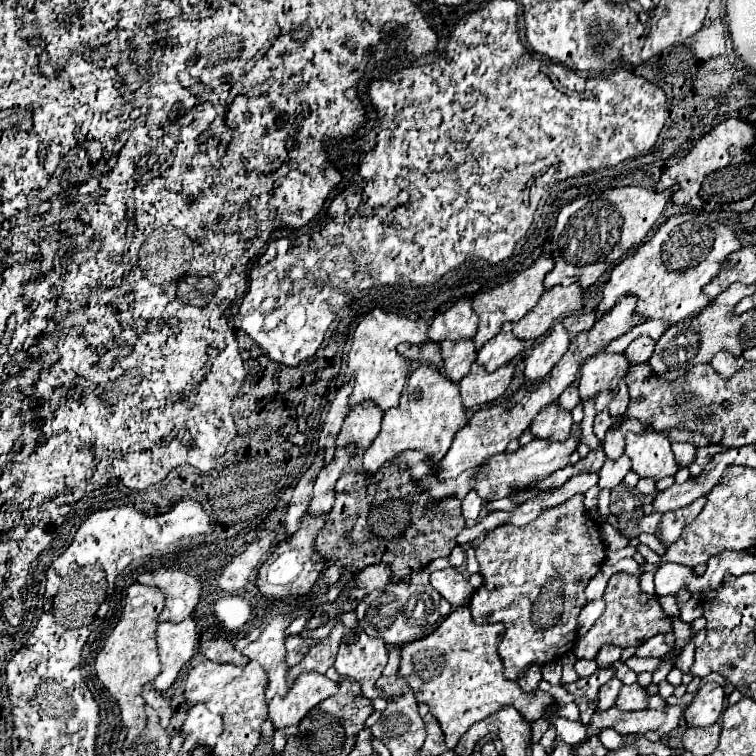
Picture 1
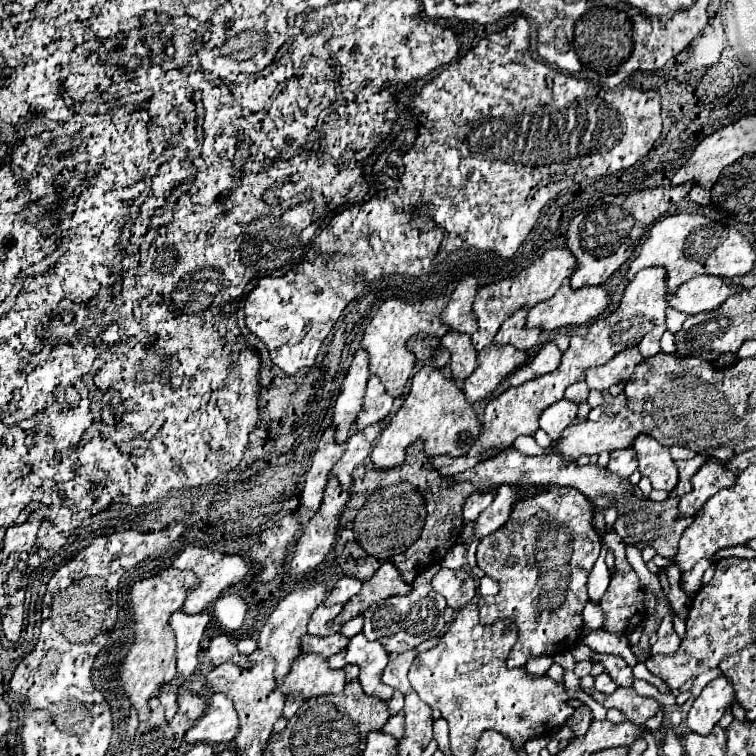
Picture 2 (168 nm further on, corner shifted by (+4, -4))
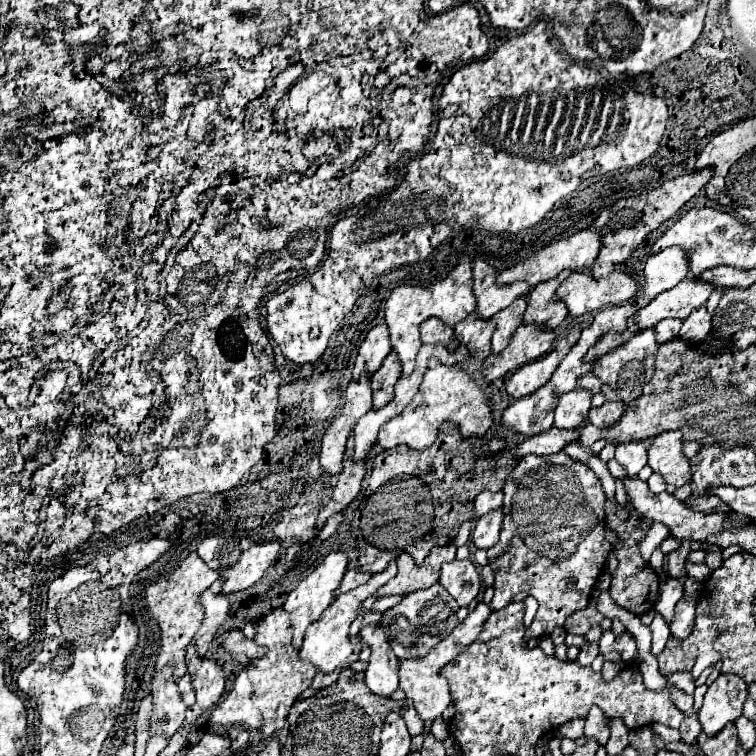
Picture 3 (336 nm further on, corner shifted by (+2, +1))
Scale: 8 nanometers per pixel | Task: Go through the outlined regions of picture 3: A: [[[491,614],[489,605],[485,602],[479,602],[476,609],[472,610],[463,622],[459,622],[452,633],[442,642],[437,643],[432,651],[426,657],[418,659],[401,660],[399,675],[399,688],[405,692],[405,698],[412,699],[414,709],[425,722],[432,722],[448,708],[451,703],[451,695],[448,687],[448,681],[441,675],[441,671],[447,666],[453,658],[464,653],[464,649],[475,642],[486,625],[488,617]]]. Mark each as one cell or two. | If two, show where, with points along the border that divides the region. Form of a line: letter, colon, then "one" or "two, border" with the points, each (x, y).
A: one

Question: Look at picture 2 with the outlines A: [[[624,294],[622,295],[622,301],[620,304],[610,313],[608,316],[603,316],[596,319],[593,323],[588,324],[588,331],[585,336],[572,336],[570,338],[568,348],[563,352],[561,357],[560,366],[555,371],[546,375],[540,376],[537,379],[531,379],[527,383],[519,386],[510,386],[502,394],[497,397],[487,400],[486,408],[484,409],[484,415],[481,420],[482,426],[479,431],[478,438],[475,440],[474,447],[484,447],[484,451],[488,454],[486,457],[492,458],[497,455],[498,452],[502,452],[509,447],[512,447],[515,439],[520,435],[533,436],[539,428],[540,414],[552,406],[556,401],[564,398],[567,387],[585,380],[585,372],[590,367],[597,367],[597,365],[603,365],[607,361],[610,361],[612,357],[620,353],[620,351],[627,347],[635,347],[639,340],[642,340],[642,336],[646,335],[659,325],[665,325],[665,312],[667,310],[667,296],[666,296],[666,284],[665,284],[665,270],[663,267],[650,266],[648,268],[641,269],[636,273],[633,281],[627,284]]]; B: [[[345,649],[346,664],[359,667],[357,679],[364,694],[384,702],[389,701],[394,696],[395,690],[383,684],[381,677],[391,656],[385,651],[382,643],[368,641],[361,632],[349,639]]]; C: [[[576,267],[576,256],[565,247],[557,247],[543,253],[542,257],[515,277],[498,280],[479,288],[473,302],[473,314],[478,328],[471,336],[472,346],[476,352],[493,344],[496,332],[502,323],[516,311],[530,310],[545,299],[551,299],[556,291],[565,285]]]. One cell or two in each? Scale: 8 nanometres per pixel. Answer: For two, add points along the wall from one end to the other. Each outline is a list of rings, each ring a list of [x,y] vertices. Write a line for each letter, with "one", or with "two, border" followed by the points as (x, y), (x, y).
A: one
B: one
C: one

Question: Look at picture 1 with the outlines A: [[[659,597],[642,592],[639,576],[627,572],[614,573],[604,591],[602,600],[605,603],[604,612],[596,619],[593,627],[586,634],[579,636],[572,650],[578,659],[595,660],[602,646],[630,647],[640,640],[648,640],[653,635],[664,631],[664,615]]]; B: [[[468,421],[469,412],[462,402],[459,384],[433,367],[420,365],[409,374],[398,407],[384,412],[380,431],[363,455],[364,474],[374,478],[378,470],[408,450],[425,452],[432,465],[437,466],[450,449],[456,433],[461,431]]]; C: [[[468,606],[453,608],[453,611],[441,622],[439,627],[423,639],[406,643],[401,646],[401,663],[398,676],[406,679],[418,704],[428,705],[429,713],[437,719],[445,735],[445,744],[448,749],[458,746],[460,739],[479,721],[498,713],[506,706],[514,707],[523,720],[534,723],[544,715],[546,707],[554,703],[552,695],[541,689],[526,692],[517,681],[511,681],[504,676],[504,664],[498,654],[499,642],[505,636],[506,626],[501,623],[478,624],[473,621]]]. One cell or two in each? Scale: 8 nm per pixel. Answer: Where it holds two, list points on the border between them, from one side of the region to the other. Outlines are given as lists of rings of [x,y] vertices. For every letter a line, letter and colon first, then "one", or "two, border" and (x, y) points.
A: one
B: one
C: one

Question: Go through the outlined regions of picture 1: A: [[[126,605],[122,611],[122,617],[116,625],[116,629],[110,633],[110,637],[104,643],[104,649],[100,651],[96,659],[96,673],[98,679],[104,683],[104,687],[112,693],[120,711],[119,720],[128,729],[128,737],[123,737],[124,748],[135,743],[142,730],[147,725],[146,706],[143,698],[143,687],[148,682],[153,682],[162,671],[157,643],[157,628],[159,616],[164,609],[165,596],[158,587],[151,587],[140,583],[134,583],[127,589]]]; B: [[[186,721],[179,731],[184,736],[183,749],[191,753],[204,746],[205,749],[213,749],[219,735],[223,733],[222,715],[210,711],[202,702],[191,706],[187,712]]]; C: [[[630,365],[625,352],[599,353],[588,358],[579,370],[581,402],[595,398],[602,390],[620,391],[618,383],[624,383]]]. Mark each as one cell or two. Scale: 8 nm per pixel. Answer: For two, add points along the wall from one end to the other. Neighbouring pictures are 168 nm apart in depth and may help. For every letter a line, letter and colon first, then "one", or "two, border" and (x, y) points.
A: one
B: one
C: one

